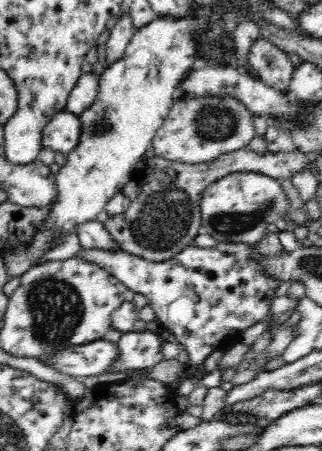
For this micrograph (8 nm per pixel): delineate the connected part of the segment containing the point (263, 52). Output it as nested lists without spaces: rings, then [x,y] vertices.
[[[259,38],[250,47],[249,63],[259,79],[266,85],[282,92],[288,92],[294,73],[294,64],[289,54],[268,39]]]

